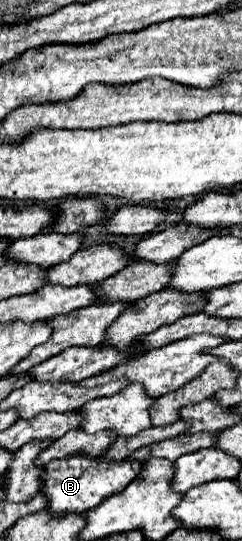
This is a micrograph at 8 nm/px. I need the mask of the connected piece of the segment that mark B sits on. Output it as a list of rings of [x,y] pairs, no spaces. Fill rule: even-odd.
[[[83,453],[49,461],[45,465],[43,493],[49,497],[49,509],[55,513],[85,513],[97,507],[107,497],[123,491],[141,471],[141,461],[107,461],[103,457],[89,457]]]

